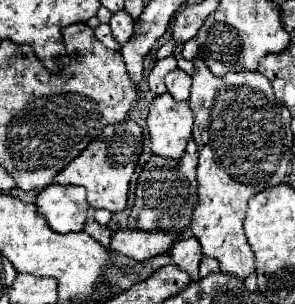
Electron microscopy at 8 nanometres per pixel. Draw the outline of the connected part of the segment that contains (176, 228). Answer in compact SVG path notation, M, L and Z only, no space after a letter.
M194 140L188 142L188 148L182 158L170 160L162 156L152 156L140 172L136 184L136 202L132 206L128 228L132 230L164 230L164 232L184 232L190 228L192 210L198 204L198 182L196 182L196 162L198 148Z

